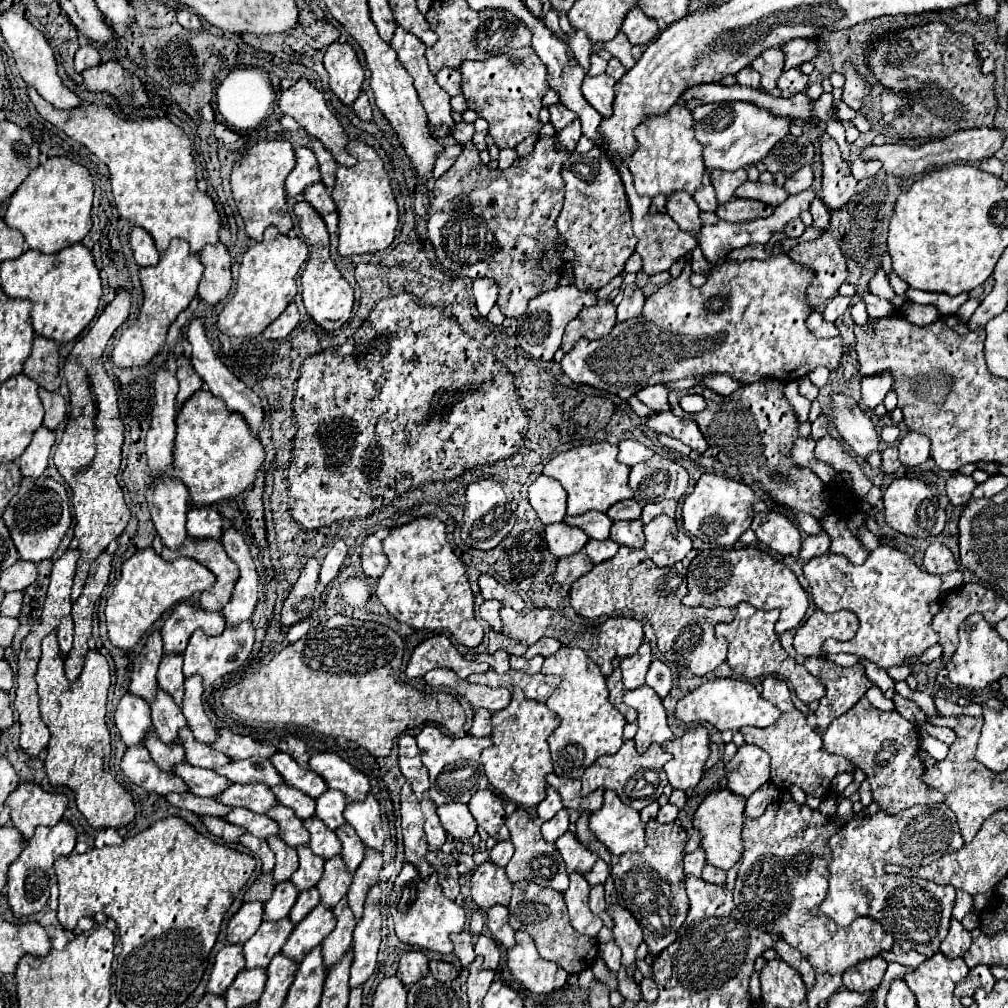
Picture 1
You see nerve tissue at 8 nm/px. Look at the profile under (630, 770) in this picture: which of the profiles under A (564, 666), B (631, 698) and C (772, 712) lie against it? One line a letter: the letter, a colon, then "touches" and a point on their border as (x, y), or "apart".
A: touches (599, 757)
B: touches (646, 748)
C: apart

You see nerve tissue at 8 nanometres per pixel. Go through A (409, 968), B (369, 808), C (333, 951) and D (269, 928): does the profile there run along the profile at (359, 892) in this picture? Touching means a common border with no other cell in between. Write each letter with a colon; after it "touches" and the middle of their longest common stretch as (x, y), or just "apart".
A: apart
B: touches (373, 850)
C: touches (350, 908)
D: apart

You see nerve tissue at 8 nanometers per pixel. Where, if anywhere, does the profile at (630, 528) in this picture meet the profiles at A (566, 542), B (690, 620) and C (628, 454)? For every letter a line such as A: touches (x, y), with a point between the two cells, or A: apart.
A: apart
B: touches (630, 546)
C: apart

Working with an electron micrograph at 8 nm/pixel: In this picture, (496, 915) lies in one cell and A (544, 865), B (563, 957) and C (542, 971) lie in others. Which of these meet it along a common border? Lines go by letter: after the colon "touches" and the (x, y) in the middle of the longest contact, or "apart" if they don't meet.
A: apart
B: touches (509, 920)
C: touches (515, 942)

